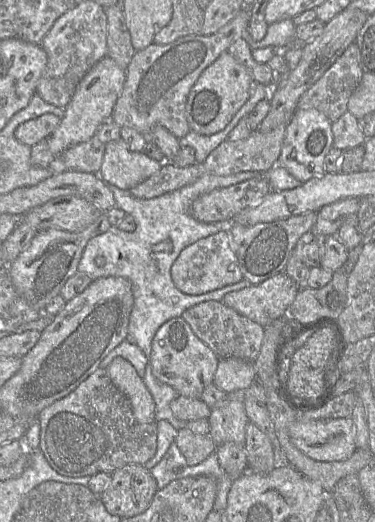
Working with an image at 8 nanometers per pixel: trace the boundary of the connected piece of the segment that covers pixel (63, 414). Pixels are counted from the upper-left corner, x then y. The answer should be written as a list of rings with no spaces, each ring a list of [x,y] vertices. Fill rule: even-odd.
[[[100,367],[70,394],[44,408],[36,421],[40,428],[40,451],[53,470],[67,477],[92,476],[99,472],[112,474],[132,463],[143,466],[156,452],[157,421],[139,422],[132,412],[129,400],[112,383],[106,369]]]

